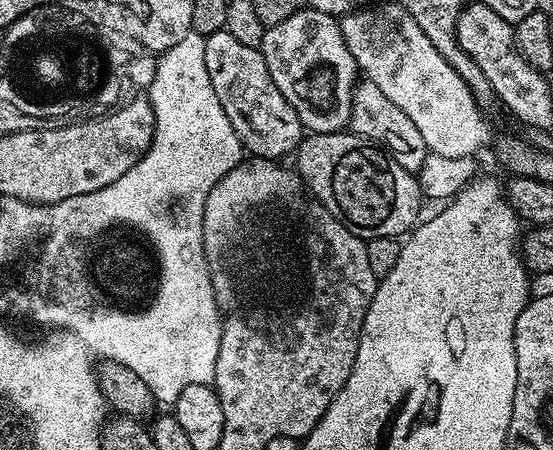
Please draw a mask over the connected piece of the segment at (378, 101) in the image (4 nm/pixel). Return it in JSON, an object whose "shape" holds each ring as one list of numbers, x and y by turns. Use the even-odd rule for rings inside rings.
{"shape":[[362,79,353,89,353,105,348,127,370,144,380,146,391,157,392,163,403,166,403,170,408,172,420,172,423,162,429,157,430,150,415,123,369,79]]}

